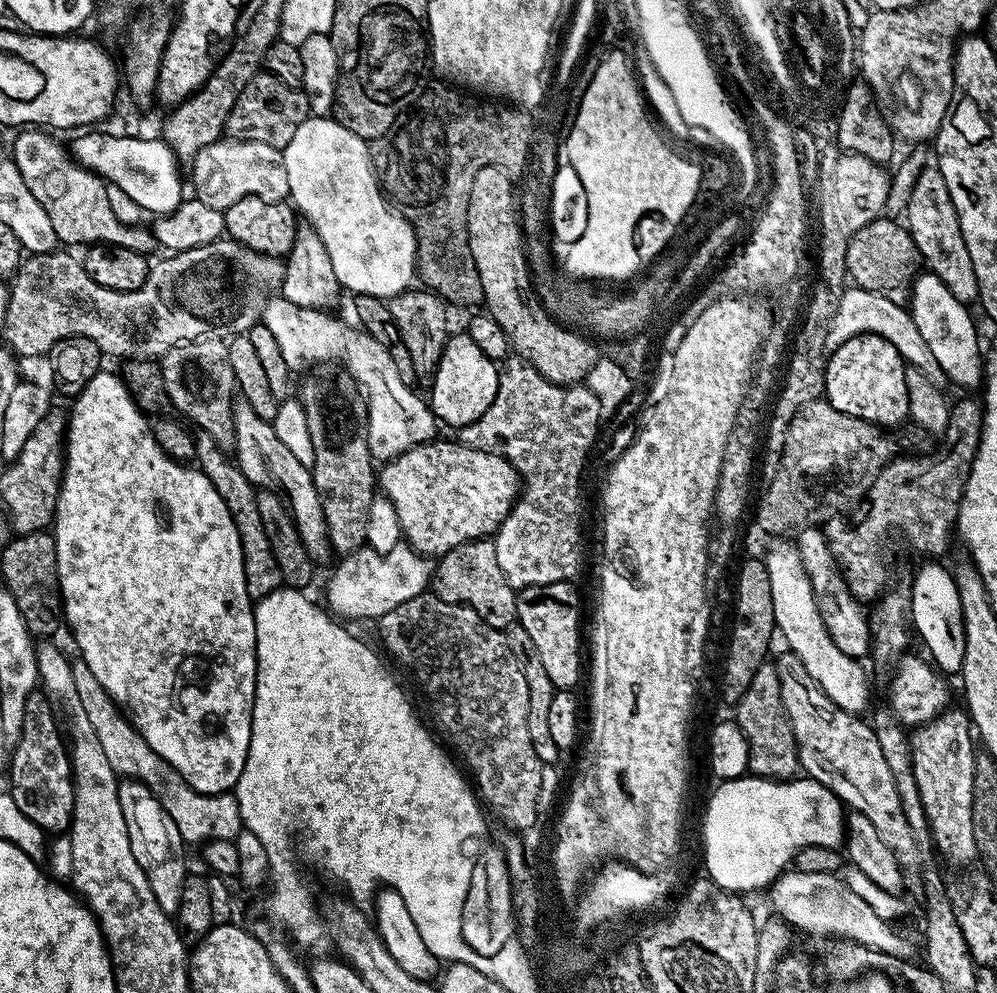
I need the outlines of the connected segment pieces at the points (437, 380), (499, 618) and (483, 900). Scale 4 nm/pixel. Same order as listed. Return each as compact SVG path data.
M466 334L449 335L446 346L442 350L442 358L435 376L430 381L432 387L432 400L430 396L430 407L432 413L436 415L437 421L441 425L453 424L456 430L464 428L468 424L473 424L478 418L482 418L482 414L486 414L486 410L490 410L490 406L494 402L494 394L498 394L498 382L500 381L500 368L497 361L486 358L486 354L482 354L482 350L478 350L478 346L474 346L474 342Z
M492 538L467 540L465 544L454 546L449 552L435 561L430 581L431 591L438 598L451 604L465 604L473 608L492 628L506 630L516 618L517 589L510 586L506 574L502 574L502 566L498 566L498 550Z
M485 847L480 853L479 860L474 866L474 874L470 878L470 890L466 894L466 902L462 910L462 938L470 950L474 950L477 957L487 958L492 954L501 954L504 947L512 940L512 935L518 932L516 909L512 906L514 881L508 873L508 857L503 851Z

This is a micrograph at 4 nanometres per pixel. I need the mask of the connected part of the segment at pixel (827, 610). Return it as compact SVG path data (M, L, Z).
M823 538L808 540L805 544L799 545L799 550L800 561L804 563L804 569L812 583L812 593L816 595L820 605L822 622L826 622L826 630L834 638L834 646L838 646L838 650L842 650L842 654L847 656L867 657L872 634L868 629L865 605L849 590L844 580L844 573L840 571L839 564L832 557L827 540Z

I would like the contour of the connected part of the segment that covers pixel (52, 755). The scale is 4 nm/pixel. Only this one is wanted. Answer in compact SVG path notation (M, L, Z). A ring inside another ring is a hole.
M43 691L31 692L26 698L22 734L10 752L10 791L14 802L18 802L18 810L22 810L30 822L34 822L46 834L64 834L69 831L72 822L74 781L70 752L62 739L61 727L59 730L56 726L52 708L53 701Z

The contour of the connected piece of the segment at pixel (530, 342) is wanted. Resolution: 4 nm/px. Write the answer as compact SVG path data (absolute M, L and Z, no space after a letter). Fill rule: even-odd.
M491 164L482 170L478 170L478 174L474 174L474 186L470 186L470 202L468 203L468 245L470 246L470 254L474 254L474 262L478 266L478 278L482 282L482 290L484 291L484 298L482 301L483 307L486 306L487 315L494 318L494 322L498 322L498 326L502 326L502 330L506 330L506 338L508 339L509 349L519 359L525 360L530 366L534 366L534 370L538 370L538 374L542 374L542 378L546 378L555 384L578 384L587 381L588 372L596 364L596 361L601 359L602 352L599 347L596 348L591 339L587 335L581 334L555 320L540 307L539 300L536 299L534 291L534 280L530 275L530 261L524 251L524 241L522 239L522 225L518 215L518 196L512 193L512 180L507 176L503 167Z

